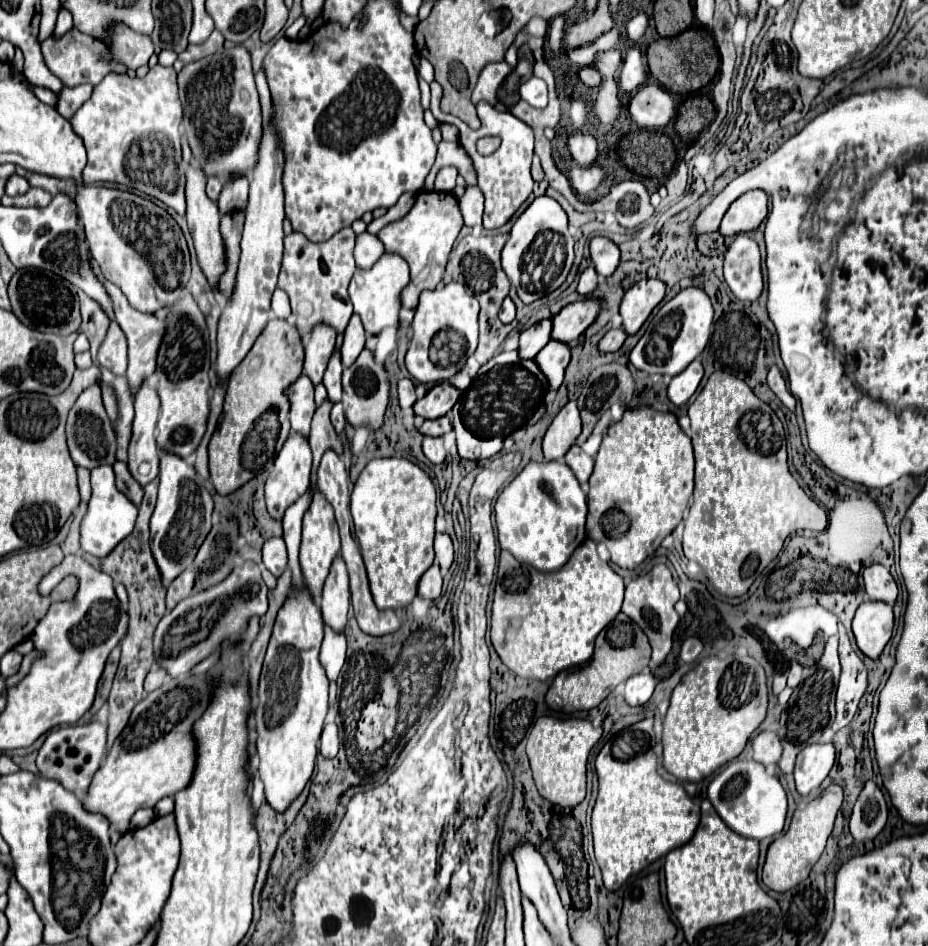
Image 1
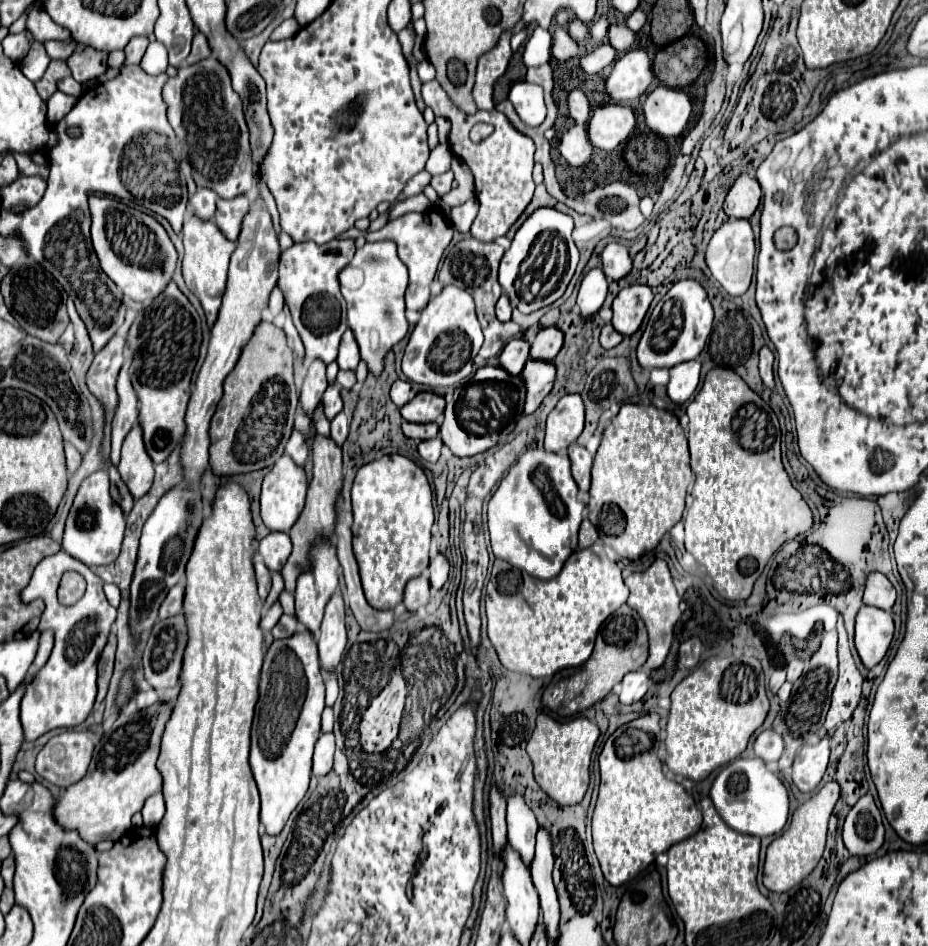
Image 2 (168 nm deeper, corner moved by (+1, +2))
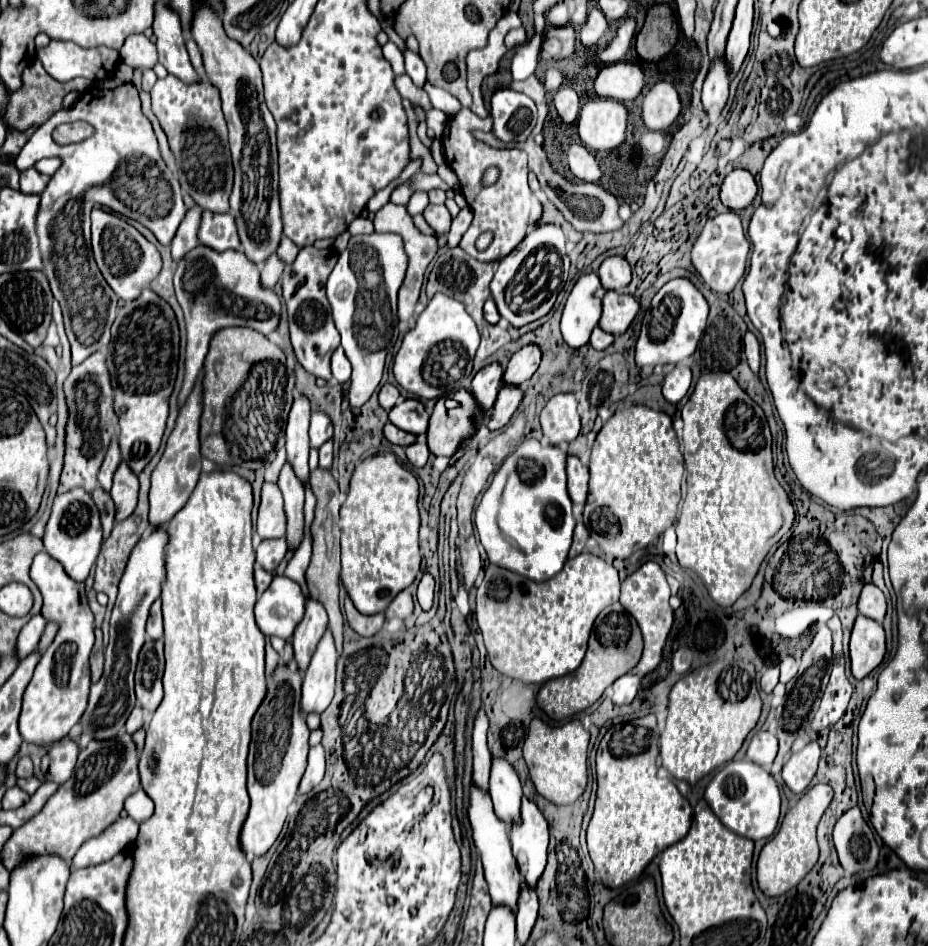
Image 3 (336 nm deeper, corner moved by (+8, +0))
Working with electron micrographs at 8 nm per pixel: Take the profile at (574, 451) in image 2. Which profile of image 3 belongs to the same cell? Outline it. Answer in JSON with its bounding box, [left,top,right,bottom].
[568,457,588,505]

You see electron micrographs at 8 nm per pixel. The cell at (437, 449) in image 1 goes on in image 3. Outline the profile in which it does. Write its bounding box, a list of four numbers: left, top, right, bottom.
[406,435,430,467]

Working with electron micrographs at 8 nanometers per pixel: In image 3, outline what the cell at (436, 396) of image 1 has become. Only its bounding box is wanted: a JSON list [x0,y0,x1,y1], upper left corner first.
[390,399,428,435]

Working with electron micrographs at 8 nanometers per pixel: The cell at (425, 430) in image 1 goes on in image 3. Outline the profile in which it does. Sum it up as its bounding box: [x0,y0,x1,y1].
[384,423,416,447]

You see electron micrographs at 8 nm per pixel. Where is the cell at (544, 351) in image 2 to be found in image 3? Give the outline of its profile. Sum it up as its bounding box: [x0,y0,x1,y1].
[504,345,542,387]

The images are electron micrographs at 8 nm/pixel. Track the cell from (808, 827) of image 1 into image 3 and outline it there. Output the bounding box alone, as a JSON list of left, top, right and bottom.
[756,785,832,897]

